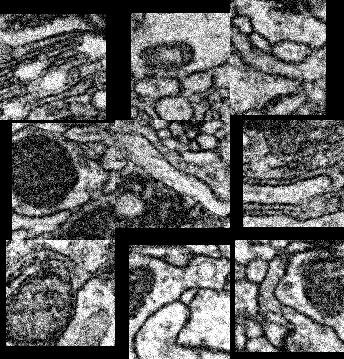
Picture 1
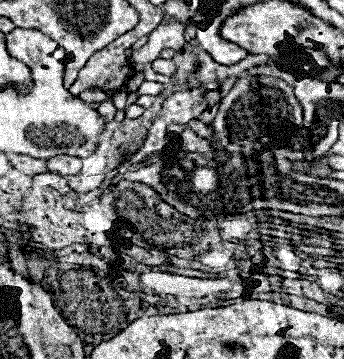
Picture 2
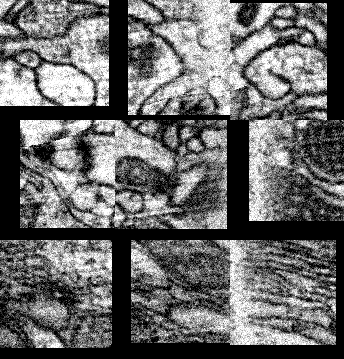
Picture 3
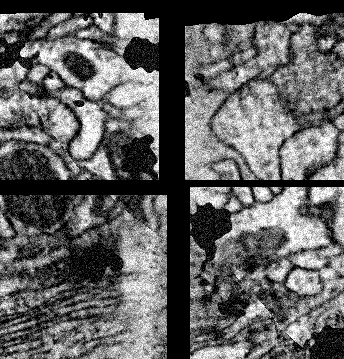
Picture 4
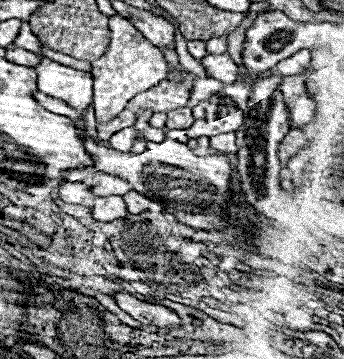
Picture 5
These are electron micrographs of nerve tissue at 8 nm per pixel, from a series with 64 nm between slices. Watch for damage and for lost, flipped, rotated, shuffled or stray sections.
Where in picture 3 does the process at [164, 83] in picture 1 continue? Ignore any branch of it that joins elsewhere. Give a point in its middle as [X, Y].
[131, 202]

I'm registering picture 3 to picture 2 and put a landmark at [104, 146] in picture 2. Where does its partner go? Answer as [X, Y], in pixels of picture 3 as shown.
[163, 181]

